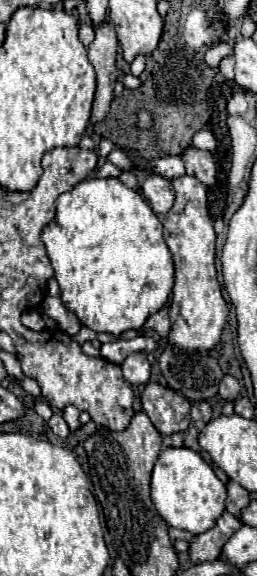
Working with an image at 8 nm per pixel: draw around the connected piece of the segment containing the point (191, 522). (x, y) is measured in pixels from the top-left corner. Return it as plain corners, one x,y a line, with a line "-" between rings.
164,448
152,472
152,502
168,526
188,530
194,536
210,530
224,512
226,486
202,456
190,448

